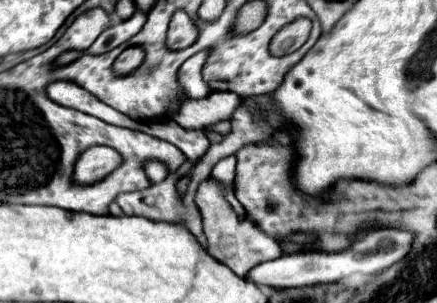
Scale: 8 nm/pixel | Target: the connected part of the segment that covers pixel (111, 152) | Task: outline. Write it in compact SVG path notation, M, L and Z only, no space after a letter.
M91 147L75 163L73 177L79 183L93 183L109 175L117 165L121 165L121 155L113 147Z

